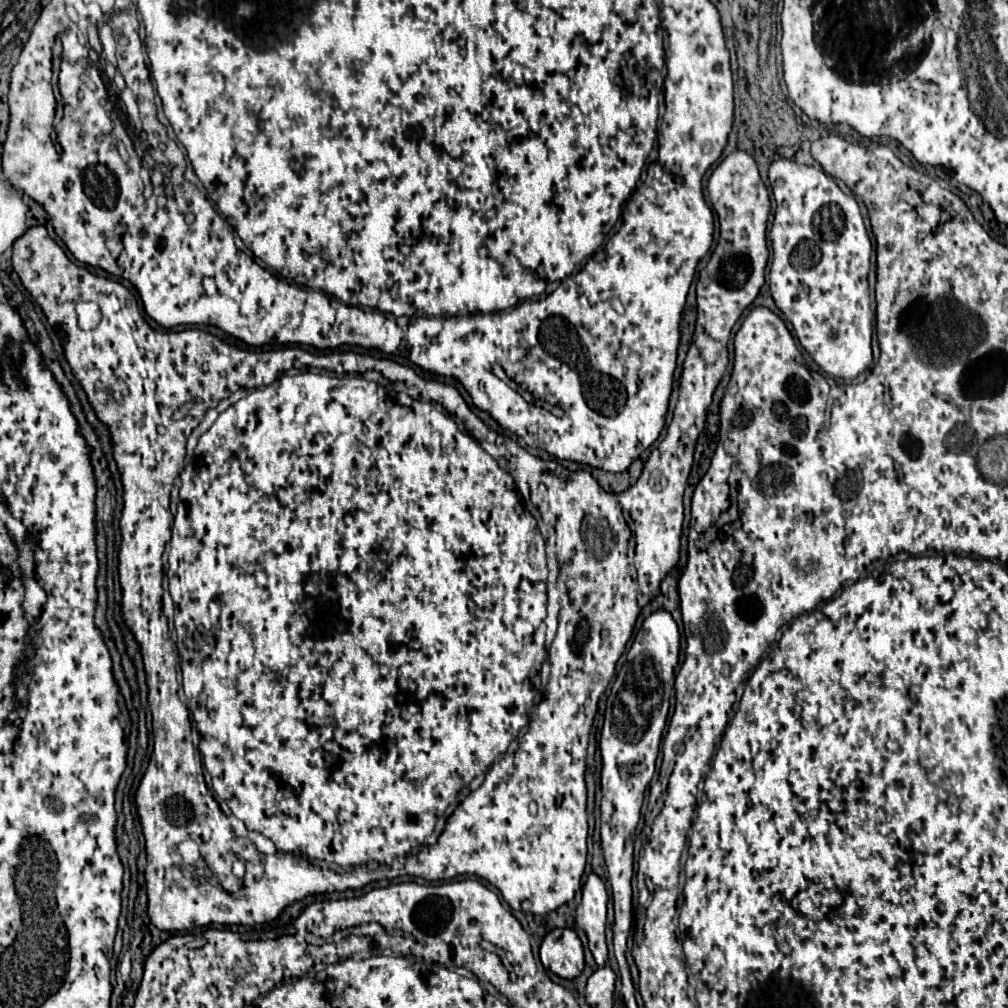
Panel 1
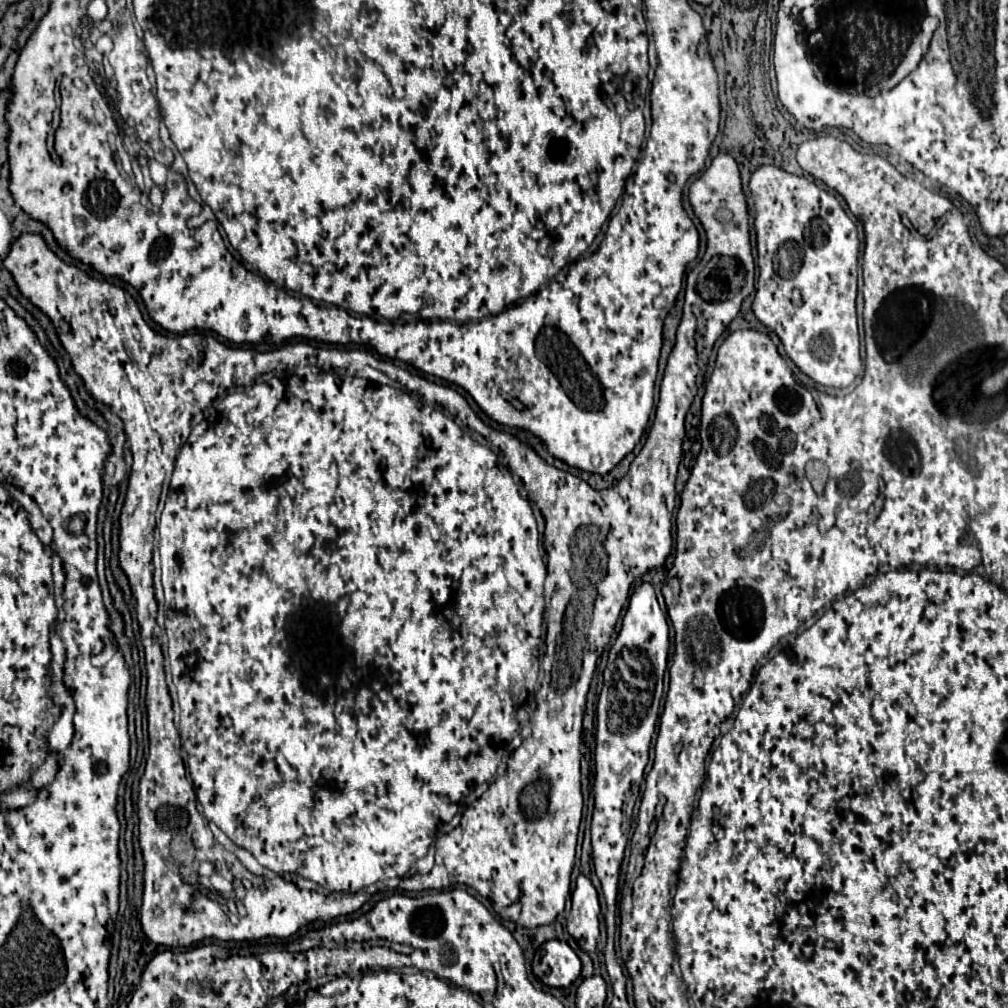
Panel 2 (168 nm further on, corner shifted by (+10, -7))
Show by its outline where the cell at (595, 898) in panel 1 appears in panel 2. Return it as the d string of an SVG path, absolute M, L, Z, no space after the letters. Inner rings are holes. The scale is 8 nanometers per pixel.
M577 877L571 903L573 907L567 917L567 931L583 951L593 953L599 939L599 897L589 877Z

